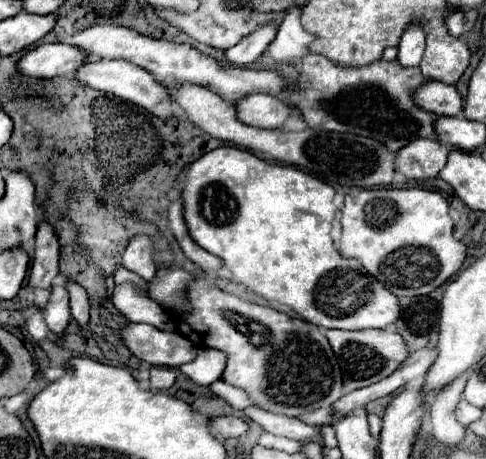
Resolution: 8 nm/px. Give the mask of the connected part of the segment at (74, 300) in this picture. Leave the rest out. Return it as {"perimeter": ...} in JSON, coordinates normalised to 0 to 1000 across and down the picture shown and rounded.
{"perimeter":[[[136,614],[136,627],[144,636],[144,675],[148,675],[148,693],[160,702],[165,715],[177,715],[185,702],[185,662],[181,662],[181,645],[177,632],[152,614]]]}

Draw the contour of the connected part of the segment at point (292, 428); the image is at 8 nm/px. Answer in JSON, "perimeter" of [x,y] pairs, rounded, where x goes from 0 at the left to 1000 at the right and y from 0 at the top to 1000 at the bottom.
{"perimeter":[[[527,885],[502,889],[498,898],[502,898],[506,911],[527,919],[539,937],[568,946],[568,950],[588,950],[588,954],[601,954],[601,959],[630,959],[630,954],[642,954],[650,946],[646,928],[634,928],[634,924],[609,915],[609,911],[560,902],[551,893],[539,893],[539,889],[527,889]]]}

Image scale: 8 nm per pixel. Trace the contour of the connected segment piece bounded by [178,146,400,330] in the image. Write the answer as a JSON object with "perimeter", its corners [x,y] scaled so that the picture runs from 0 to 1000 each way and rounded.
{"perimeter":[[[457,318],[457,322],[444,322],[428,336],[420,336],[416,344],[407,344],[403,353],[395,353],[391,362],[379,366],[379,375],[370,379],[366,397],[374,397],[374,440],[379,440],[379,475],[383,475],[383,488],[387,488],[387,505],[391,514],[399,519],[403,532],[412,532],[420,545],[453,558],[465,575],[465,584],[481,597],[481,610],[510,623],[510,632],[519,636],[531,636],[539,641],[547,654],[568,654],[576,662],[588,662],[597,667],[605,680],[613,680],[621,693],[630,693],[634,702],[650,706],[650,710],[667,710],[667,715],[695,715],[695,719],[753,719],[753,715],[774,715],[774,719],[786,719],[794,715],[798,706],[815,702],[819,688],[823,688],[823,662],[819,662],[819,649],[798,632],[790,627],[782,614],[774,614],[770,601],[757,601],[753,584],[728,566],[728,562],[704,562],[700,549],[687,540],[683,532],[683,519],[679,519],[679,501],[683,501],[683,479],[687,479],[687,466],[691,466],[691,449],[687,449],[687,410],[630,375],[621,375],[617,366],[605,366],[605,362],[576,362],[576,357],[556,357],[531,340],[523,340],[519,331],[510,327],[494,327],[494,322],[481,322],[481,318]]]}

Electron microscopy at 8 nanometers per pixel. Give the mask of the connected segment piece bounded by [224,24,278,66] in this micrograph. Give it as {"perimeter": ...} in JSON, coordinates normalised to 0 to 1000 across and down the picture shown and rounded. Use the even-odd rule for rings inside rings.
{"perimeter":[[[551,52],[539,57],[535,65],[519,70],[514,78],[506,78],[498,92],[490,92],[486,100],[461,109],[461,126],[481,139],[481,144],[502,144],[502,139],[519,139],[531,135],[535,118],[547,109],[547,100],[568,83],[568,57]]]}

